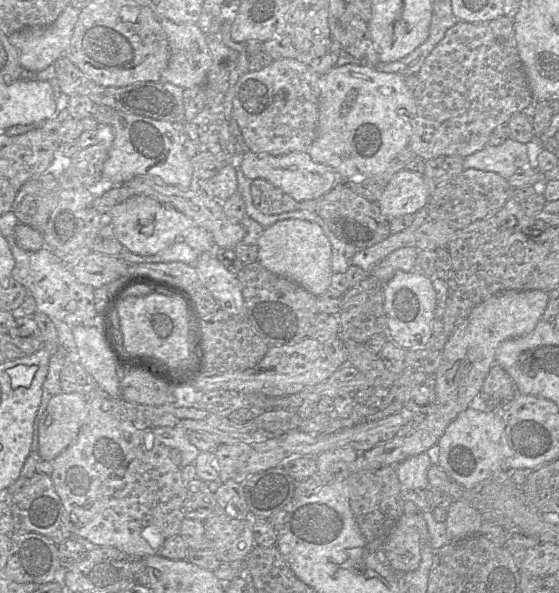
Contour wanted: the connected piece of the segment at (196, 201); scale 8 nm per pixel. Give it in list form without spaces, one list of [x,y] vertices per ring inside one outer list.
[[[134,177],[121,185],[129,187],[134,195],[145,195],[162,204],[174,207],[193,220],[195,225],[209,231],[216,246],[233,249],[235,245],[242,242],[246,234],[246,230],[240,222],[232,222],[226,217],[223,211],[223,202],[207,195],[201,189],[183,189],[178,186],[167,185],[160,179],[154,177]]]

